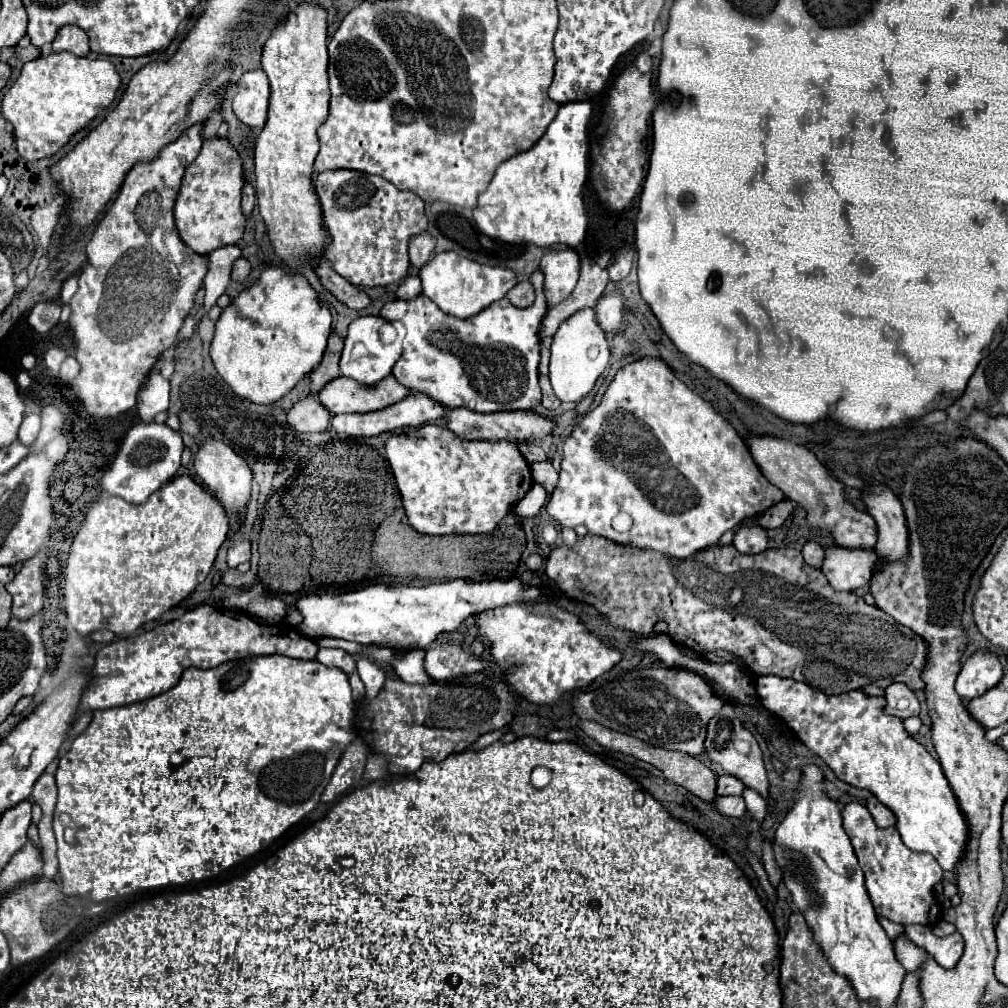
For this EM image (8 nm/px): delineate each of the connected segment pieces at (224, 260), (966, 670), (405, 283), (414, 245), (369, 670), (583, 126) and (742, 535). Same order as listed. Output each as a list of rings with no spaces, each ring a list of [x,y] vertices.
[[[237,245],[224,246],[220,250],[214,250],[212,254],[208,254],[208,274],[204,278],[204,290],[206,290],[206,298],[204,298],[204,309],[206,316],[208,308],[212,308],[218,300],[220,294],[224,294],[228,282],[230,282],[230,270],[232,270],[232,262],[236,258],[240,258],[242,254],[241,248]]]
[[[976,650],[962,666],[958,680],[956,680],[956,692],[964,700],[972,700],[976,696],[982,696],[986,690],[994,688],[1002,678],[1002,664],[994,652],[988,650]]]
[[[406,276],[400,282],[400,286],[396,290],[396,296],[402,298],[402,300],[412,300],[412,298],[420,296],[420,280],[418,280],[418,276]]]
[[[428,232],[412,236],[410,238],[410,246],[408,246],[412,266],[414,268],[422,268],[430,260],[430,256],[434,254],[434,246],[436,246],[436,240]]]
[[[358,658],[358,676],[366,686],[366,698],[372,700],[378,696],[382,684],[386,682],[386,670],[370,658]]]
[[[568,102],[568,104],[560,106],[556,118],[546,128],[546,134],[528,152],[516,154],[496,168],[488,188],[478,196],[476,210],[486,204],[500,204],[502,214],[496,220],[490,220],[490,216],[476,214],[476,210],[474,210],[476,224],[484,230],[484,234],[488,234],[492,238],[500,238],[510,244],[530,242],[530,244],[536,244],[542,248],[550,248],[556,244],[576,248],[584,240],[584,236],[586,236],[584,230],[586,230],[588,220],[586,220],[586,210],[584,210],[584,202],[582,202],[582,188],[584,188],[586,174],[588,174],[588,122],[590,122],[590,116],[592,116],[590,102]]]
[[[758,524],[744,526],[744,528],[736,530],[732,544],[742,554],[758,554],[758,552],[766,550],[766,546],[768,546],[768,534]]]

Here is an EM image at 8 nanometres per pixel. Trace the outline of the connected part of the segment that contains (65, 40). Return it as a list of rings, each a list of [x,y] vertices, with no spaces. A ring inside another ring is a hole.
[[[64,26],[52,42],[54,52],[74,52],[76,56],[88,56],[88,36],[78,26]]]

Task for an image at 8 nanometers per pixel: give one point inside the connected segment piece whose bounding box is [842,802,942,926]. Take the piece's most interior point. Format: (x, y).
(900, 883)

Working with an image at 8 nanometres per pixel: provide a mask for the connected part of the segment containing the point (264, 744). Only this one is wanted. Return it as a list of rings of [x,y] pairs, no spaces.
[[[252,656],[246,660],[224,662],[222,666],[200,670],[188,668],[180,682],[168,692],[134,702],[130,706],[116,706],[108,710],[96,710],[90,726],[72,742],[72,748],[60,758],[54,774],[58,786],[58,800],[54,808],[52,828],[58,842],[58,876],[62,892],[66,896],[90,898],[92,902],[104,902],[118,896],[128,896],[138,890],[158,888],[168,884],[198,882],[238,864],[244,858],[268,848],[290,826],[304,818],[318,802],[330,782],[330,776],[344,752],[344,748],[356,738],[352,724],[355,718],[355,701],[348,684],[348,676],[338,668],[326,668],[320,662],[290,660],[286,656]]]

